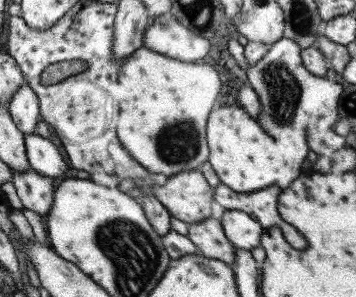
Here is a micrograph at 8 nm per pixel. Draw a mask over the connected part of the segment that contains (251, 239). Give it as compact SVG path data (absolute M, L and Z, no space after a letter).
M237 209L225 210L221 219L225 236L237 249L251 250L261 245L265 228L250 215Z

